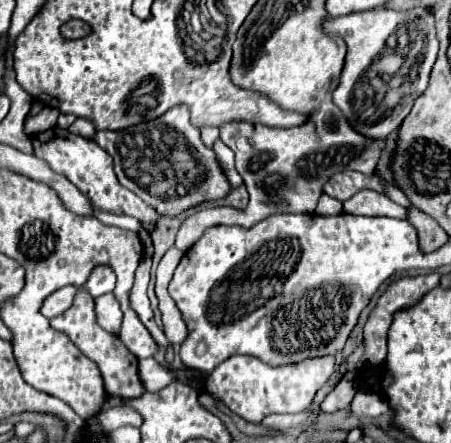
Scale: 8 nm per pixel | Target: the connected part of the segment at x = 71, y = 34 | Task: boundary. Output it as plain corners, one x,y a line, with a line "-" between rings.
69,20
69,22
65,22
65,24
61,26
61,34
63,34
63,38
67,38
67,40
77,40
77,38
81,38
81,36
91,34
91,26
87,26
87,24
81,22
81,20

